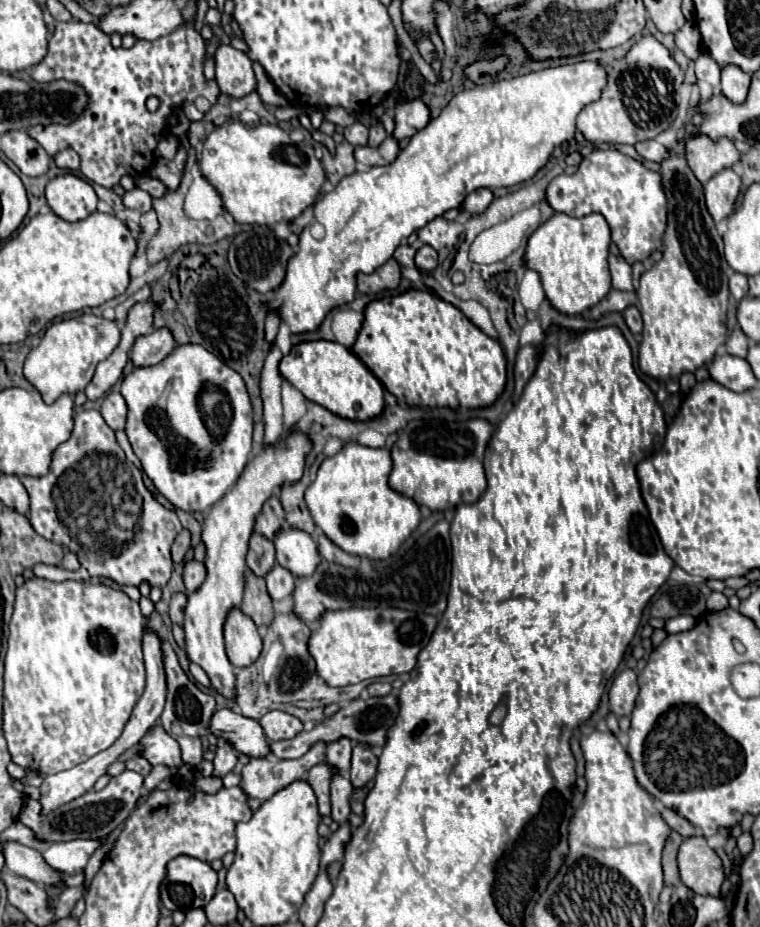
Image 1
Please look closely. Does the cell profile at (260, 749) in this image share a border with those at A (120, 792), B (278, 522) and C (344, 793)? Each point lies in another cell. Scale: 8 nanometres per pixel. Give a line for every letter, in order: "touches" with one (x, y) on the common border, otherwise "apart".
A: apart
B: apart
C: apart

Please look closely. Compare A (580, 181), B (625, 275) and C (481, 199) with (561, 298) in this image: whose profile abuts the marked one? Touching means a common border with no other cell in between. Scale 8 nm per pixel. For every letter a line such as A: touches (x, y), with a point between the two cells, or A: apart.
A: touches (590, 214)
B: touches (609, 271)
C: apart

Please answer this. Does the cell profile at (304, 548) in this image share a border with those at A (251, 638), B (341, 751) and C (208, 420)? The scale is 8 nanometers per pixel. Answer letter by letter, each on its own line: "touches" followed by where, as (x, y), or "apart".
A: apart
B: apart
C: apart

